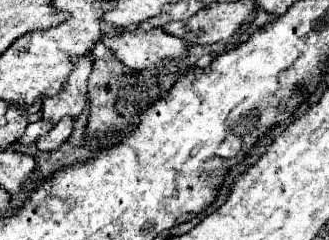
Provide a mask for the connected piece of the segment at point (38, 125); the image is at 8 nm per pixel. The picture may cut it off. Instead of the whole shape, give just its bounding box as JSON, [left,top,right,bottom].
[18,120,50,144]

